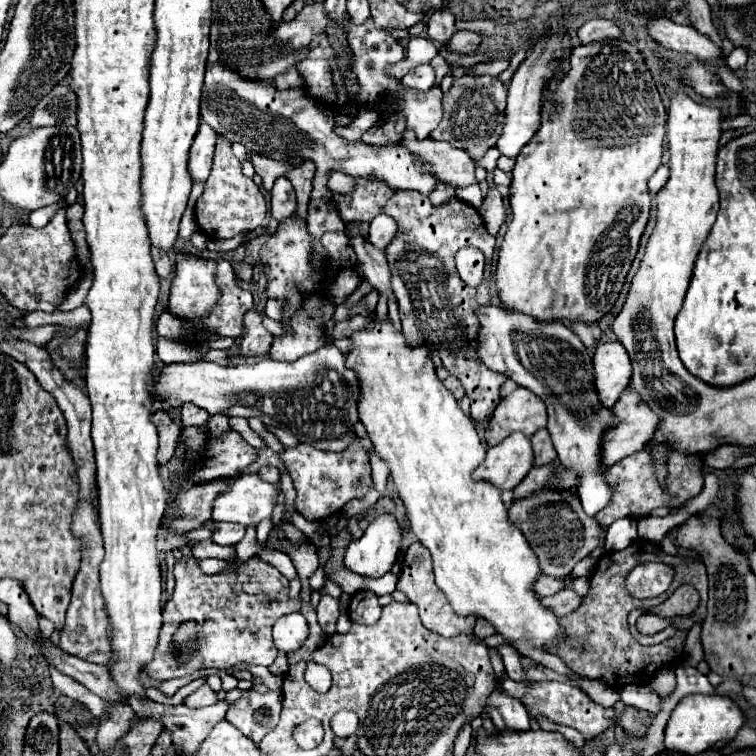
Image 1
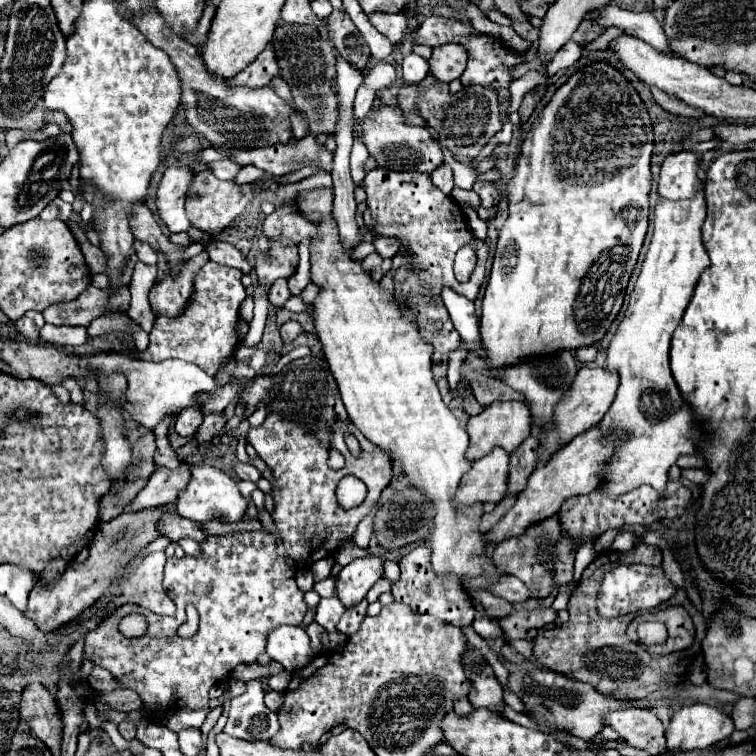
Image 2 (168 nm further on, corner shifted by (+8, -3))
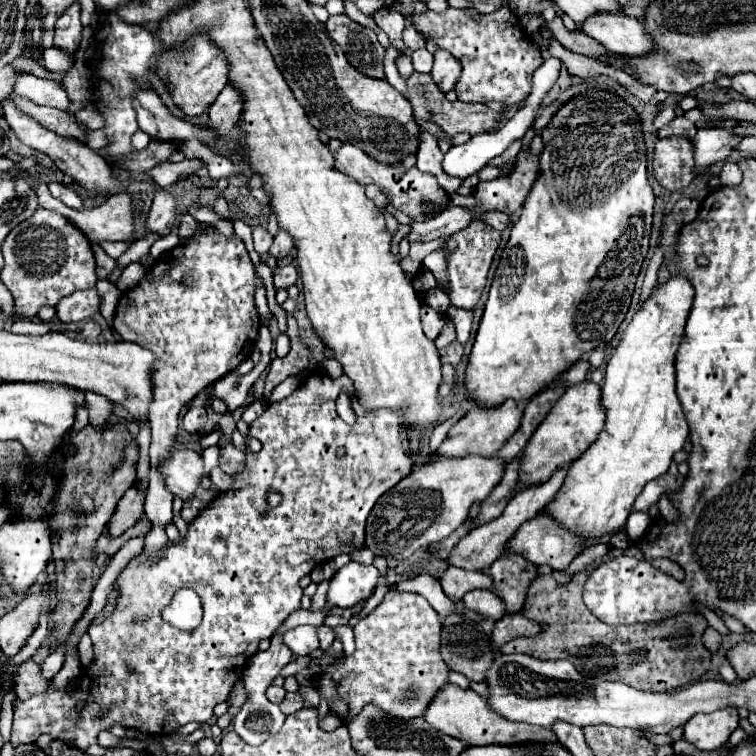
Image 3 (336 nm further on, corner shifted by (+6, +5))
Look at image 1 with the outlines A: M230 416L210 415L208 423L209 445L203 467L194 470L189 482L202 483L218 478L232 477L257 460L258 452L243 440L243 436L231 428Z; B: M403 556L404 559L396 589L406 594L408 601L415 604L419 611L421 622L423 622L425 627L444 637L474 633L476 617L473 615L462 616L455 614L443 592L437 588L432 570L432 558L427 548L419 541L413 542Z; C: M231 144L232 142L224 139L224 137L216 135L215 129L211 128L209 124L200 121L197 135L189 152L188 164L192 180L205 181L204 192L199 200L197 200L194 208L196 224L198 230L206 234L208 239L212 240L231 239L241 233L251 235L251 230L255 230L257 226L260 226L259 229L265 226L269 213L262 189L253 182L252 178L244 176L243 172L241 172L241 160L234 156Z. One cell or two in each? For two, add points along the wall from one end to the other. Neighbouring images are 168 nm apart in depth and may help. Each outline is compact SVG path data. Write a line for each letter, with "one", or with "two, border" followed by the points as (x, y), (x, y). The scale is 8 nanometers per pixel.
A: one
B: one
C: two, border (219, 136), (215, 140), (210, 172), (205, 181)

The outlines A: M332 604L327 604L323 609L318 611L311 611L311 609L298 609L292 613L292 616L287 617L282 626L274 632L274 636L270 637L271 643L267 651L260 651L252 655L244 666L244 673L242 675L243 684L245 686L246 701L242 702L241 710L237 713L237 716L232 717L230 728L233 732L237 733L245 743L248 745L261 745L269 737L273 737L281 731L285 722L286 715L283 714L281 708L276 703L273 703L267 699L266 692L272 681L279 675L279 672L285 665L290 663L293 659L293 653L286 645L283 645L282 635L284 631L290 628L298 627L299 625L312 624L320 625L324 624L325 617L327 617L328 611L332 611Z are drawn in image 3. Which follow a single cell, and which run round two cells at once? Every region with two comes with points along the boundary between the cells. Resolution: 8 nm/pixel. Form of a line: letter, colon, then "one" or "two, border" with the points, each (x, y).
A: one

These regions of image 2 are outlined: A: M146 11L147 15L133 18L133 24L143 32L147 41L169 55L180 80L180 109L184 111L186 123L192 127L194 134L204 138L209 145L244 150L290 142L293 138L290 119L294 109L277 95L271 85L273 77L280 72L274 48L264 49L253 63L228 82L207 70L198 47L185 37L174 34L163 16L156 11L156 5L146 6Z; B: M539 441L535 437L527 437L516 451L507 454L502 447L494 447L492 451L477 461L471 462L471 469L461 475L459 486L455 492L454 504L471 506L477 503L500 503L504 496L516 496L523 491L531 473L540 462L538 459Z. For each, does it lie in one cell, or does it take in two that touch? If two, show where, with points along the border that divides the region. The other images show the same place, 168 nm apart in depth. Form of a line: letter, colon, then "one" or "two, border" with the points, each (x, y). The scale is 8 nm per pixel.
A: two, border (229, 82), (234, 85), (247, 85), (250, 87), (270, 85)
B: two, border (510, 454), (508, 459), (506, 495)

